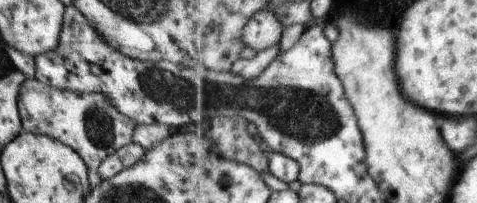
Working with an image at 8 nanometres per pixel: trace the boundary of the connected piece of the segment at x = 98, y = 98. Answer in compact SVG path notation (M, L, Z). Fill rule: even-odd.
M36 78L24 79L19 88L18 110L23 130L36 134L45 134L67 144L75 150L90 170L98 170L100 163L119 148L133 142L136 124L123 115L102 94L78 94L68 89L59 89L44 84ZM28 106L50 106L52 112L48 118L32 116Z

